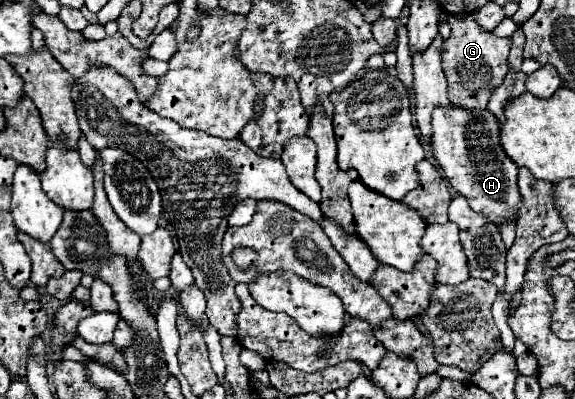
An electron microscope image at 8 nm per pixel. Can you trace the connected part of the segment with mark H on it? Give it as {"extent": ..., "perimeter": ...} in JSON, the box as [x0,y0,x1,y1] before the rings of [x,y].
{"extent":[433,106,521,226],"perimeter":[[[457,106],[451,108],[435,108],[433,112],[433,156],[441,166],[445,178],[453,186],[453,190],[467,198],[469,206],[475,212],[481,212],[493,224],[501,226],[503,222],[517,220],[517,210],[521,204],[519,188],[517,188],[517,164],[507,158],[499,144],[499,122],[491,116],[489,110],[463,110]]]}

